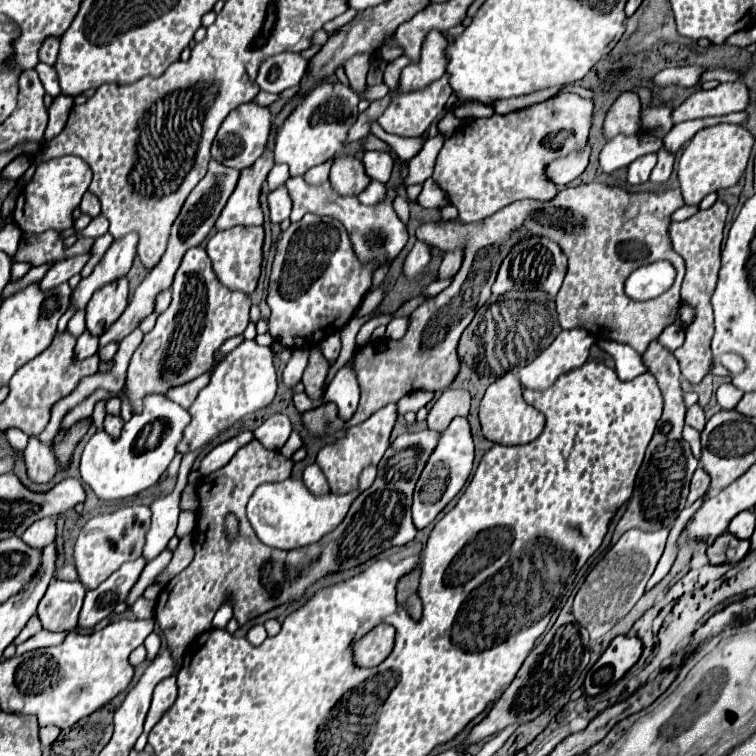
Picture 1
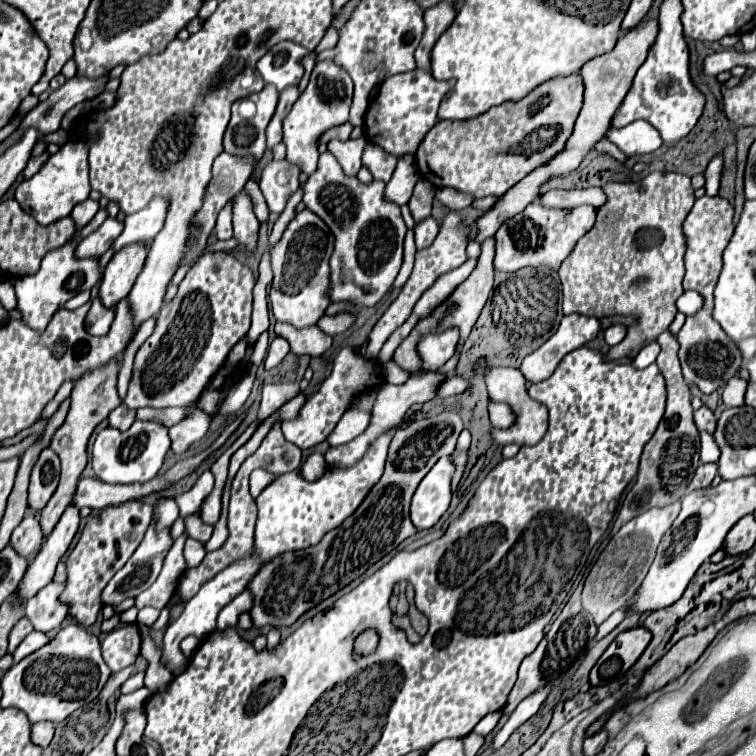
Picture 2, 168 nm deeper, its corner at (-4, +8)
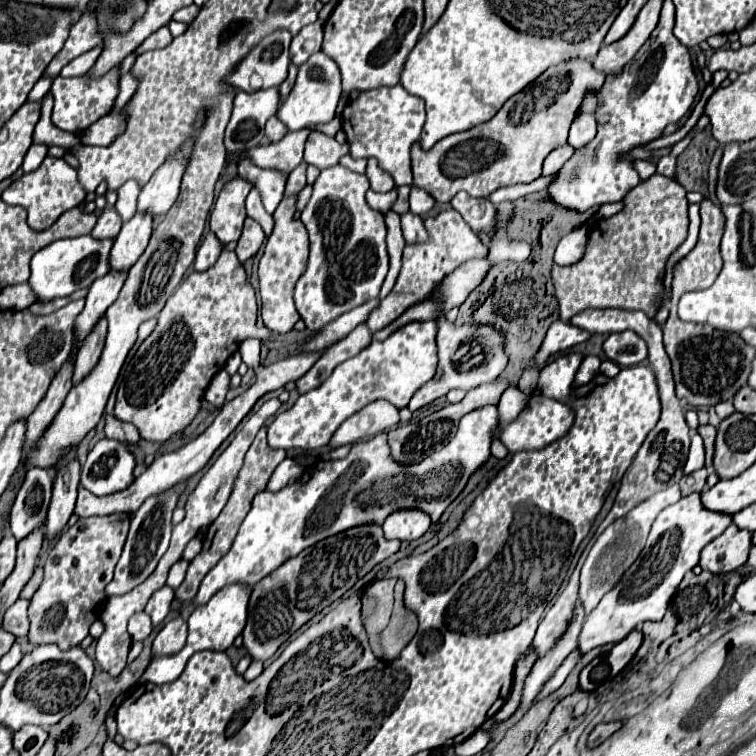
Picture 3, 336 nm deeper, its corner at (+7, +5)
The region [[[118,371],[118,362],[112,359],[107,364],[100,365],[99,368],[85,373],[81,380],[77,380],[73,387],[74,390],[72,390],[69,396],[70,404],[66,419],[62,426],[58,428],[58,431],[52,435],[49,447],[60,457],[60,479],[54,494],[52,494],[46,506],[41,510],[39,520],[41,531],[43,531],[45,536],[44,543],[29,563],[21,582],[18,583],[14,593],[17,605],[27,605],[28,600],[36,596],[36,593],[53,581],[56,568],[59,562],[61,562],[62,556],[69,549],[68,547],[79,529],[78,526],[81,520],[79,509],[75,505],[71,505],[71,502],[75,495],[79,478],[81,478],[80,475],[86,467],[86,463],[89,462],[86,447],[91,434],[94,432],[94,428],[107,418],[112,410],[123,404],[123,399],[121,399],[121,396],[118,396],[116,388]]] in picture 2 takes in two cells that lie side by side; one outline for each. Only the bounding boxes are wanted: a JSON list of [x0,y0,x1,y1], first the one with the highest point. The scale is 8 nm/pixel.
[[39,359,123,537],[14,505,80,605]]

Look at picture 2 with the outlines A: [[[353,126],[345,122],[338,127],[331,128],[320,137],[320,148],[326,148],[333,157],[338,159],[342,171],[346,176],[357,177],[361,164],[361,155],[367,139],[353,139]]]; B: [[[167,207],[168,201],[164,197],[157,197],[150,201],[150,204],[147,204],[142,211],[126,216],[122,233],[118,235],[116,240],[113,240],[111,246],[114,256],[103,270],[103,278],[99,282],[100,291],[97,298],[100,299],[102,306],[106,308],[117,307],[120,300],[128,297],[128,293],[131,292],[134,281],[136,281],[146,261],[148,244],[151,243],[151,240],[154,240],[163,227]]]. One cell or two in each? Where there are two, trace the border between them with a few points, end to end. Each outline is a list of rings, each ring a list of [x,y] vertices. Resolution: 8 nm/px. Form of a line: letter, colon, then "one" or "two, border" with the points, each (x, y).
A: two, border (350, 136), (344, 140), (332, 139), (326, 147)
B: two, border (147, 245), (133, 243), (122, 247), (114, 253)

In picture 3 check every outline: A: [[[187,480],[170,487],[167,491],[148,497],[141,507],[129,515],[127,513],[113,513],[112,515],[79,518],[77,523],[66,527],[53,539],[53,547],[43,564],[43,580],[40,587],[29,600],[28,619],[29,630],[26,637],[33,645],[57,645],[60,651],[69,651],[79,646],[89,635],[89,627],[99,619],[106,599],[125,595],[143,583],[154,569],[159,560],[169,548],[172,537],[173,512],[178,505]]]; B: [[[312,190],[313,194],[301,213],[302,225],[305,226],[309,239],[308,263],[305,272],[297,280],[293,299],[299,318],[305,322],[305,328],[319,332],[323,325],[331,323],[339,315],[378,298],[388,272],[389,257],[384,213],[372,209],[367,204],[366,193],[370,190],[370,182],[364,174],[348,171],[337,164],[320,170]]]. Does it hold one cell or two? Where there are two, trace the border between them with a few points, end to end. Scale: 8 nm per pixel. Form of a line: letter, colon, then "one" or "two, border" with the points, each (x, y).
A: two, border (130, 516), (121, 554), (113, 569), (113, 576), (104, 587), (104, 592), (108, 597)
B: one

